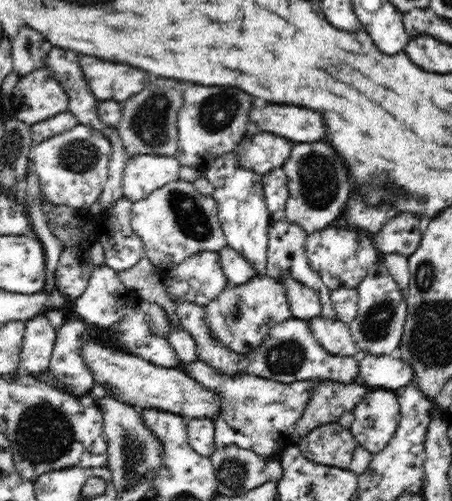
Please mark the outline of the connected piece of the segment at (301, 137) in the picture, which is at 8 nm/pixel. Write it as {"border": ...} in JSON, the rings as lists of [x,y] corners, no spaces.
{"border":[[[268,104],[261,108],[251,107],[248,113],[249,123],[262,132],[274,133],[294,143],[314,143],[326,138],[326,122],[322,114],[312,109],[302,109],[293,105]]]}

